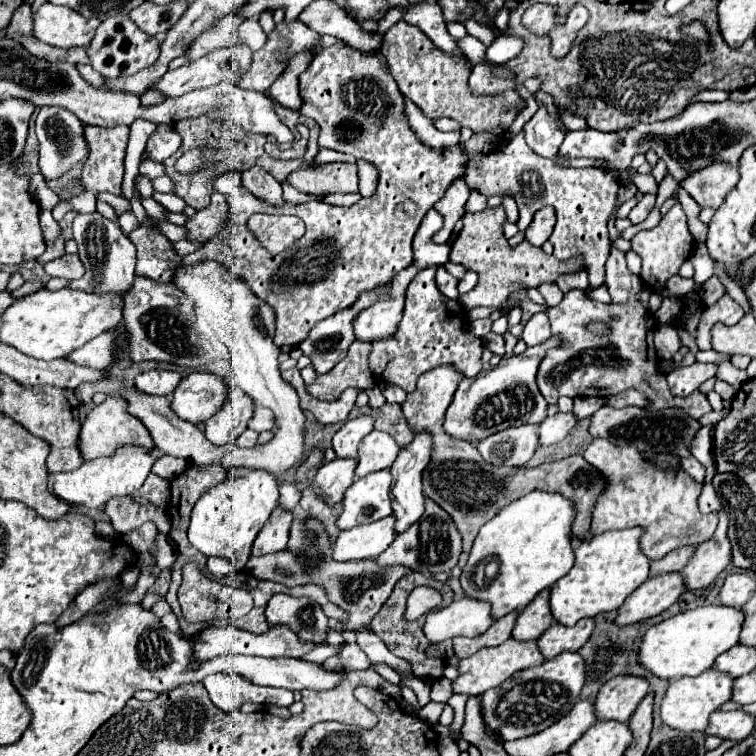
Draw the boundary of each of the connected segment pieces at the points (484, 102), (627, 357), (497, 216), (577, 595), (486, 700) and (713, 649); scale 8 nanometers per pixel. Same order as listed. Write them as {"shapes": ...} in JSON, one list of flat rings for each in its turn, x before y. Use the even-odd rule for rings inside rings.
{"shapes":[[[400,20,390,26,382,38,380,46,382,56,388,62,388,68,394,80,400,86,400,92,410,98,426,118,452,118,460,126,468,126,474,132,492,132,494,136,504,136,508,126,518,116,516,110,508,110,514,102,518,102,518,94,514,90,506,90,494,96,474,96,468,86,470,64,466,64,458,56,450,56,436,48,426,34,422,34,416,26]],[[570,290,564,294,562,302,548,310,552,336,558,336,562,344,558,348,550,348,546,352,542,364,538,366,536,384,546,398,548,404,556,404,560,396,598,396,608,398,622,390,636,388,644,392,650,400,648,410,662,410,662,408,682,408,690,418,700,418,706,412,712,412,706,396,696,390,692,396,676,398,670,394,666,384,666,376,658,374,658,358,648,356,648,328,654,330,656,320,654,316,638,302,630,300,630,304,600,304,590,300,582,290],[600,320,610,324,610,336,594,336,586,330,588,322]],[[486,208,484,212,478,214,464,214,462,222,464,228,458,234,458,238,452,244,450,252,450,262,460,262,468,270,474,270,478,274,478,284,472,292,461,294,460,304,464,310,472,310,478,307,498,308,506,302,508,294,519,289,538,288,544,282,556,282,560,274,566,272,576,272,580,270,580,262,574,258,564,262,558,262,554,256,548,256,542,248,534,248,528,242,518,244,512,248,508,240,502,234,502,224,506,220,504,208]],[[626,528,626,530,608,530,600,536,594,536,586,542,580,542,578,548,574,550,576,562,572,566,572,570,558,580,558,584,554,584,554,588,550,588,550,610,556,622,564,624,564,626,574,626,578,620,582,618,594,618,596,614,602,612,610,612,610,610,618,610,622,606,622,602,642,584,648,580,648,568,650,568,650,560,640,552,638,540,640,540,642,528]],[[562,652,554,660,516,672,514,676,510,676,510,680,502,682,502,686,482,694,480,702,484,722,488,724,488,728,494,728,494,734,500,742,538,734,572,710,584,686,584,680,586,668,582,656,578,652]],[[702,606,680,612,646,630,638,650,638,662,662,680,674,680,680,676,698,676,712,668,716,656,738,644,744,614,728,606]]]}

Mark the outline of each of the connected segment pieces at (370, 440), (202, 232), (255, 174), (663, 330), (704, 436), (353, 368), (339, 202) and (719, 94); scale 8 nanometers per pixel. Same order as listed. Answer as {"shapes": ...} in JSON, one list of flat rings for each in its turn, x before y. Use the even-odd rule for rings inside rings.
{"shapes":[[[372,430,360,442,358,464,356,464,356,470,354,470,356,478,362,478,362,476,368,476,372,472,390,468,392,462,396,460,396,456,398,456,398,452,400,452,400,448,390,434]],[[220,192,212,194,210,206,196,212,184,224,186,240,190,240,190,242,206,242,206,240,210,240,216,232,220,232,222,222,226,218,226,212,228,212,228,200]],[[260,166,250,168,248,172,244,172,244,186,254,192,254,196,262,198,264,202,272,204,272,206,282,206,284,198,282,198,282,186,280,182,276,182,270,174,266,174]],[[659,325,654,332,654,346,656,346,656,354,662,360,672,360,672,356,682,346,678,331,672,325]],[[709,426,701,427,700,430,696,432,692,444,688,446,688,450,692,452,692,456,694,456,702,466,706,466,710,478,716,474,712,446,712,428]],[[354,340,340,364,318,376,312,384,306,384,306,392,318,400,338,400,346,388,372,388,374,376,368,370,370,348,370,342]],[[358,192,356,194,328,194,324,200,332,206,352,206,354,202,360,200,360,194]],[[704,90,696,96,696,100,700,100,700,102,724,102,728,98,730,98,730,94,722,92,722,90]]]}

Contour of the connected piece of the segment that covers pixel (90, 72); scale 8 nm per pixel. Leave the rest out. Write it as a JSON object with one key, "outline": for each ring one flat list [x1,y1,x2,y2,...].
{"outline":[[78,64,76,68,80,72,80,75,94,88,101,88,105,84,102,75,96,72,89,64]]}

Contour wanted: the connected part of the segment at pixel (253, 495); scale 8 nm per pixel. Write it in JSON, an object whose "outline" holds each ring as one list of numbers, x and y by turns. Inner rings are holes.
{"outline":[[252,470,248,476,212,486,194,506,188,540,204,556,226,558,236,570,242,570,250,558,252,542,278,504,278,482,266,470]]}

